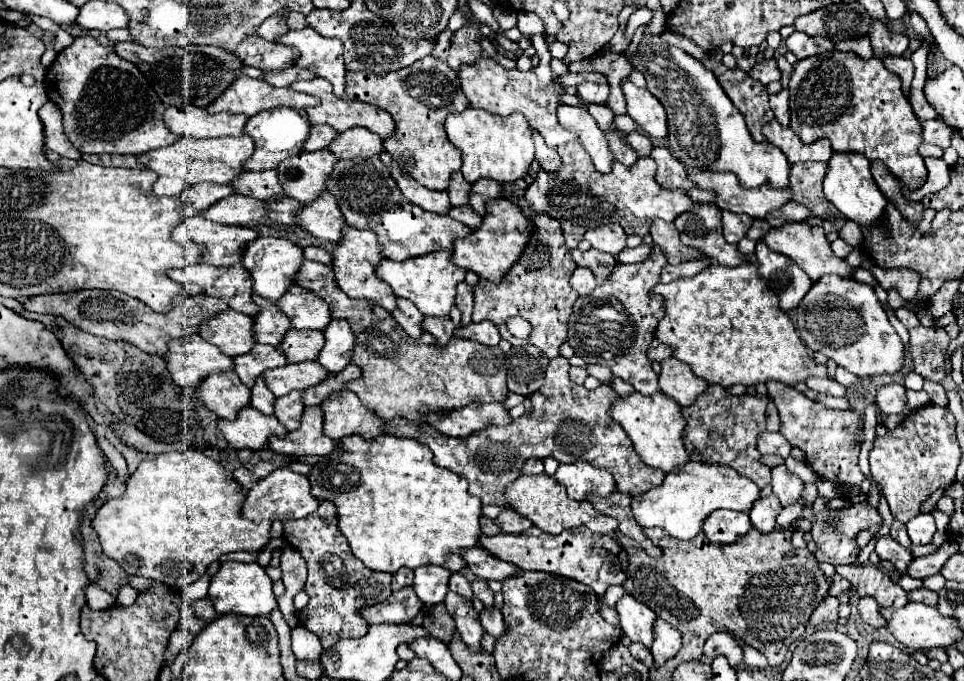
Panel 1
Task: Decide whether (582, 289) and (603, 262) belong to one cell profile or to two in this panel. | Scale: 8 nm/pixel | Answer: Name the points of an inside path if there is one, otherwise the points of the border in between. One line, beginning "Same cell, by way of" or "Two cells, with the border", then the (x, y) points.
Two cells, with the border (578, 266), (588, 267), (593, 272), (597, 285)

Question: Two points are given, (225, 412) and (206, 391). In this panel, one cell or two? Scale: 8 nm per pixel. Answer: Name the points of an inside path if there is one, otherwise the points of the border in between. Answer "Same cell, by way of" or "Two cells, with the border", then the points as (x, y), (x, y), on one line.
Same cell, by way of (219, 400)

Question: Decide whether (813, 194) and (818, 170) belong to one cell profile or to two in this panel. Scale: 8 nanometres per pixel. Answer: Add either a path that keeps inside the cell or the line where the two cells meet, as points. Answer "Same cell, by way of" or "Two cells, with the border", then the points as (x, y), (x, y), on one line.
Same cell, by way of (808, 188)

